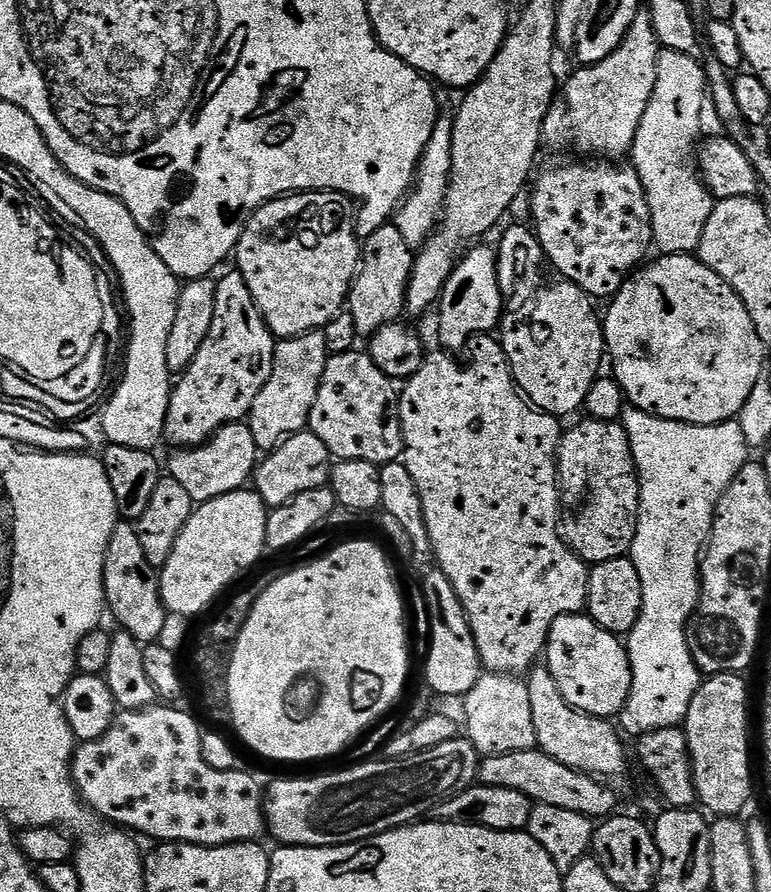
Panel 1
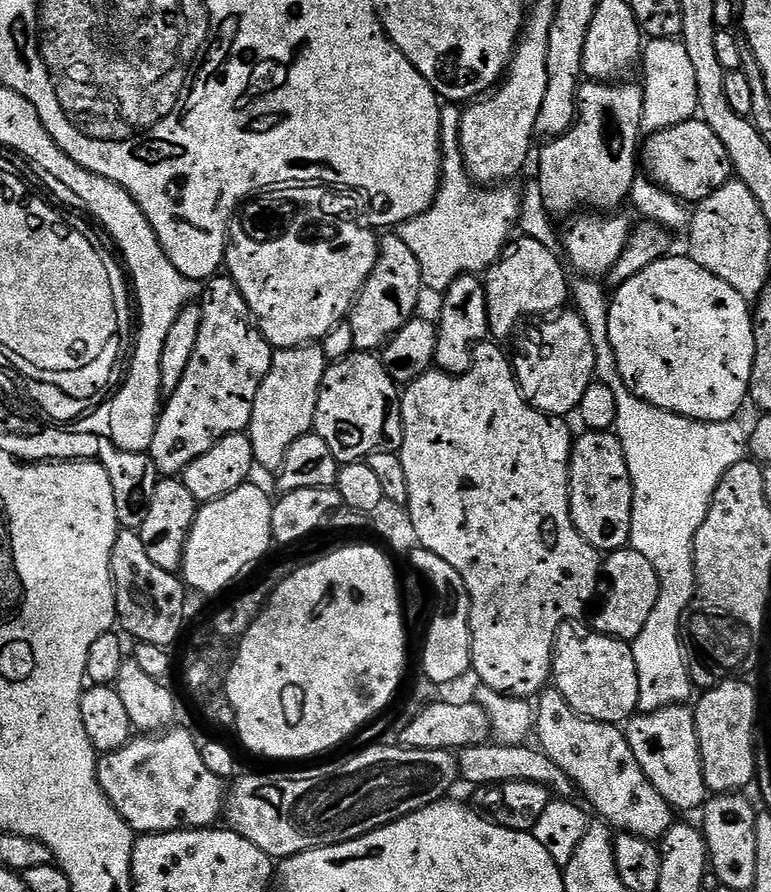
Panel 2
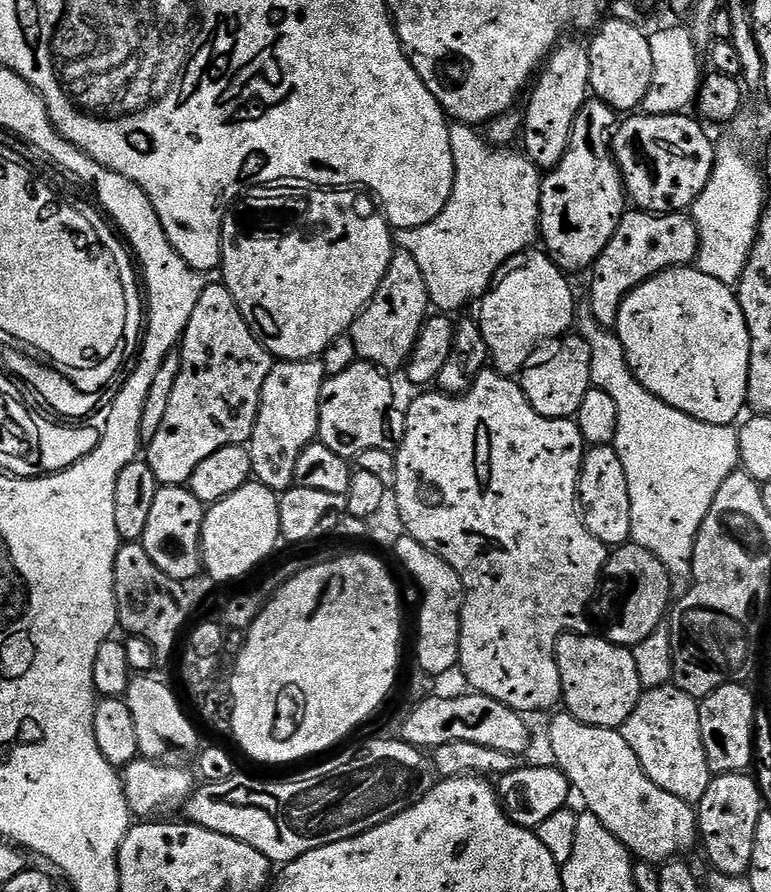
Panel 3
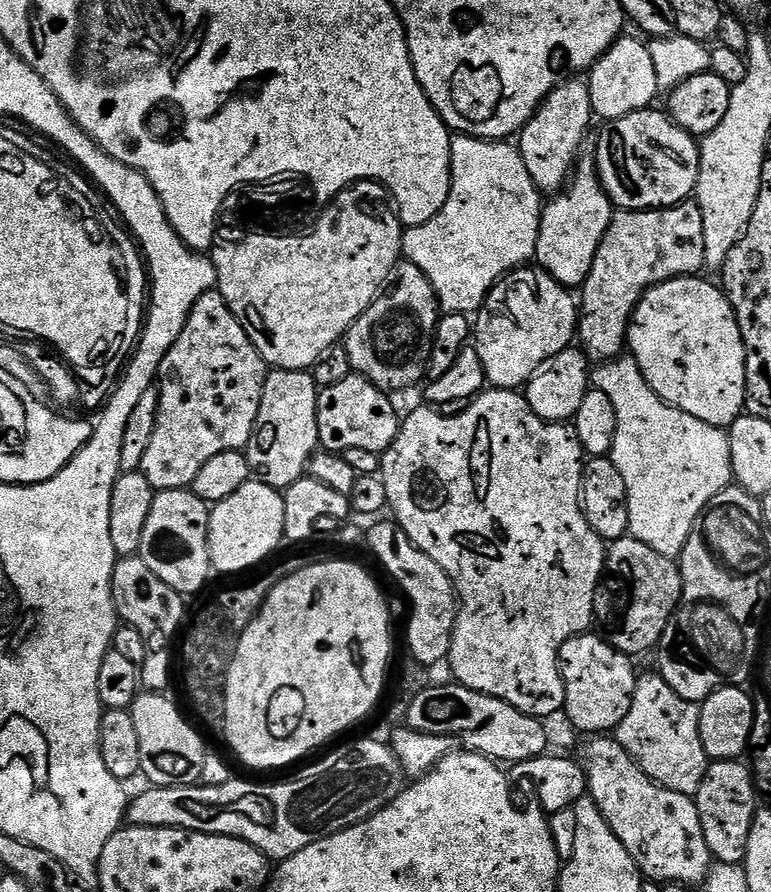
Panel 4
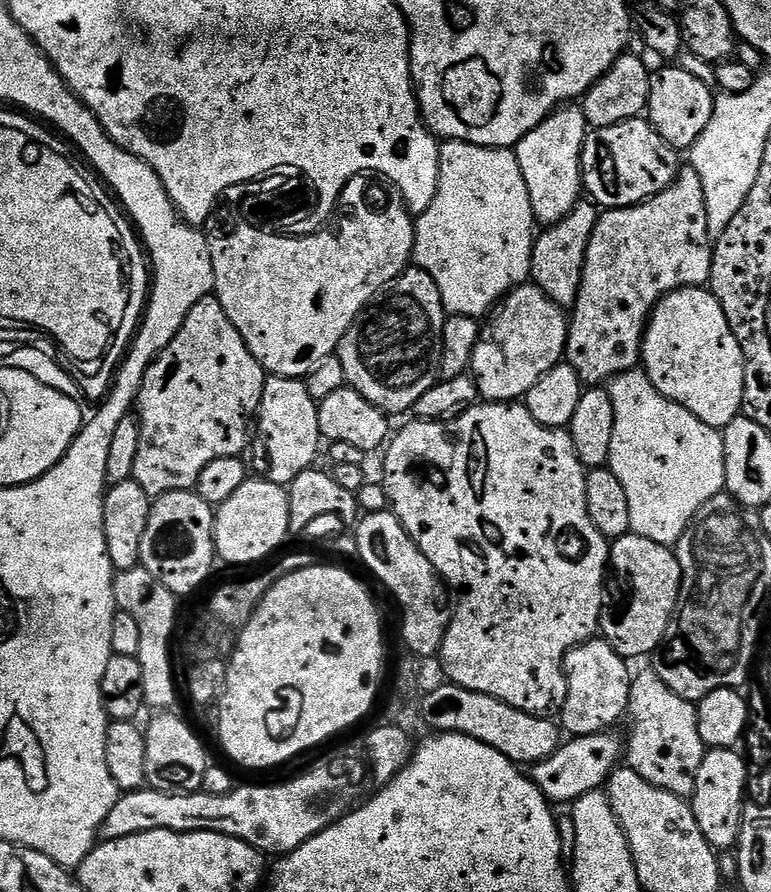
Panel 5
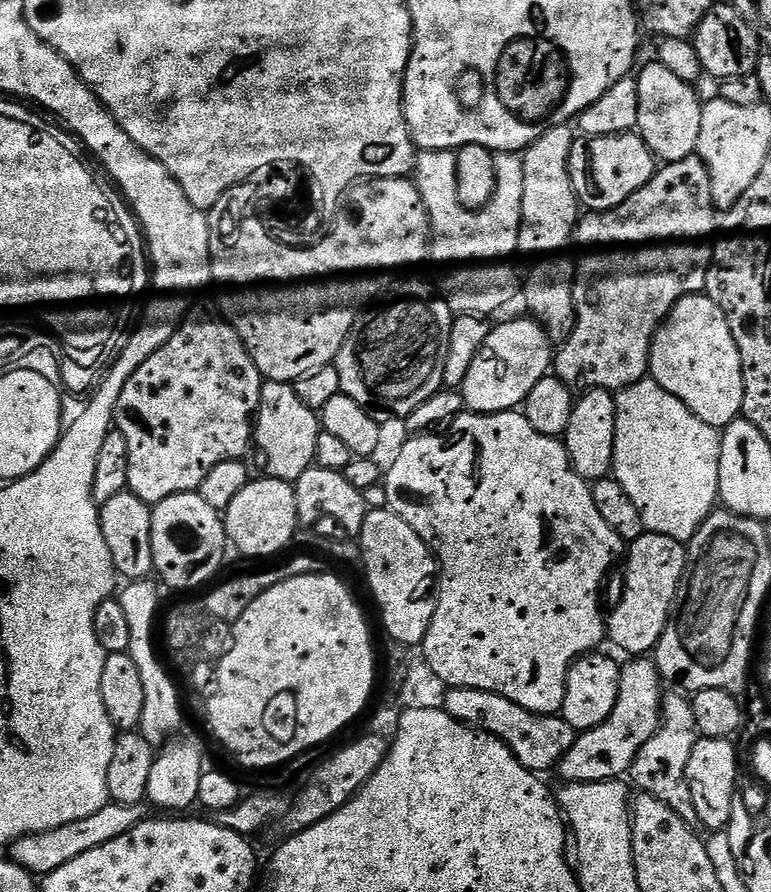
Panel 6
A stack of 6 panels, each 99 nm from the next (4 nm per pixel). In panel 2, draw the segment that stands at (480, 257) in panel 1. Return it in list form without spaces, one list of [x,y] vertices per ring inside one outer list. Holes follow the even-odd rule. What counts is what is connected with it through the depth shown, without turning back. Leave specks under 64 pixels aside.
[[[479,275],[459,276],[443,293],[440,304],[440,320],[436,324],[438,346],[435,367],[447,376],[461,376],[471,370],[472,352],[478,344],[489,339],[488,303],[484,280]]]

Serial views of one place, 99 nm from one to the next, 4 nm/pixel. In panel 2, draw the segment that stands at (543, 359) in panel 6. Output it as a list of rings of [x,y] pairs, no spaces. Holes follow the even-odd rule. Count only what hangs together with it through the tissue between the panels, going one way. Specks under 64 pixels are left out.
[[[532,236],[515,240],[507,245],[498,263],[487,269],[484,280],[488,303],[488,331],[500,342],[504,342],[516,327],[521,327],[520,319],[523,316],[539,317],[541,314],[559,313],[570,300],[570,276],[564,273],[565,265],[561,257],[556,257],[542,241],[535,240]]]

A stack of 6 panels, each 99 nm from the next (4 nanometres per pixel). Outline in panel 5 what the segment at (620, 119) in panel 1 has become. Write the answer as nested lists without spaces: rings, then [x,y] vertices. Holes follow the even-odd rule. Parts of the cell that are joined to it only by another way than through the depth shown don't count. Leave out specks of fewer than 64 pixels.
[[[581,202],[574,210],[570,210],[570,214],[566,214],[562,222],[545,227],[532,246],[531,283],[537,284],[553,302],[565,310],[571,309],[578,298],[586,262],[586,246],[590,246],[590,234],[594,234],[599,217],[600,212],[595,203]]]

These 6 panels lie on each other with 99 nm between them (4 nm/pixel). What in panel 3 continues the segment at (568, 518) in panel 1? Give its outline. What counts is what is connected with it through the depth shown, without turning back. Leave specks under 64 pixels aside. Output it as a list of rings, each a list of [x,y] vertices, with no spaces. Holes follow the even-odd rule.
[[[592,446],[584,453],[580,467],[578,504],[582,509],[584,524],[606,546],[627,544],[632,538],[630,522],[630,486],[626,482],[626,470],[622,470],[622,458],[615,447]]]

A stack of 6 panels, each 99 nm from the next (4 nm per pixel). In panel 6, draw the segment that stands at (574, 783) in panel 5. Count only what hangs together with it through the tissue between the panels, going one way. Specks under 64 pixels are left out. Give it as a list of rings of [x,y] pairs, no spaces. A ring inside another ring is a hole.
[[[636,658],[624,664],[620,673],[618,702],[610,710],[610,718],[597,728],[577,735],[574,746],[561,758],[558,765],[560,780],[574,782],[602,782],[623,777],[636,755],[642,750],[661,724],[662,677],[655,663],[648,658]]]

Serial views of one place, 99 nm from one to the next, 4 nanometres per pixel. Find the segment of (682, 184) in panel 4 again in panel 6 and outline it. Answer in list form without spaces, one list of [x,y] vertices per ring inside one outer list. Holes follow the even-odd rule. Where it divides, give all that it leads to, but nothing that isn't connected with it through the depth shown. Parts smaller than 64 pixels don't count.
[[[635,131],[623,132],[617,136],[581,135],[579,138],[573,139],[570,152],[570,182],[574,182],[576,197],[588,212],[605,212],[622,206],[622,202],[626,202],[626,198],[630,198],[632,194],[642,190],[657,171],[656,157],[646,146],[644,139]]]

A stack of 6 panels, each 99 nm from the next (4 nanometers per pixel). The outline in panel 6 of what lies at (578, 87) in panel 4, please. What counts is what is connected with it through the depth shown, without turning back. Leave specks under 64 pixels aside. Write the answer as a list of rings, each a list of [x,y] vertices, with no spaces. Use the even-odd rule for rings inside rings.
[[[560,124],[556,128],[546,130],[542,138],[538,138],[530,147],[524,149],[524,177],[522,178],[522,226],[518,234],[518,246],[523,255],[532,258],[547,258],[565,251],[567,244],[573,243],[576,234],[576,223],[582,215],[582,205],[576,197],[574,182],[570,182],[570,152],[574,133],[568,124]]]

